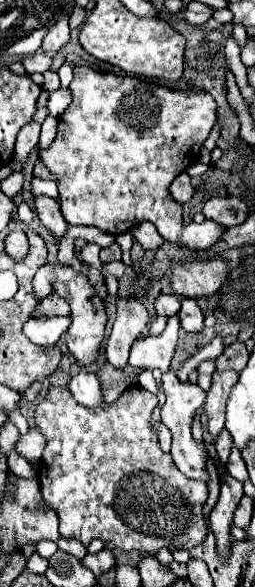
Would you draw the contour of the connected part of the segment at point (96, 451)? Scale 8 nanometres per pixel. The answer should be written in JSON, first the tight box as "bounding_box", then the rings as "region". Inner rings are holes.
{"bounding_box":[35,386,207,554],"region":[[[129,386],[119,400],[105,404],[105,408],[89,410],[75,402],[69,388],[53,388],[37,404],[35,424],[47,438],[37,478],[41,484],[43,500],[59,514],[61,538],[75,538],[83,546],[101,538],[103,542],[117,546],[125,552],[139,550],[145,554],[157,554],[159,548],[191,550],[207,534],[207,522],[203,520],[203,504],[207,502],[207,484],[191,480],[181,474],[171,454],[159,448],[157,436],[149,430],[149,418],[159,398],[141,386]]]}

